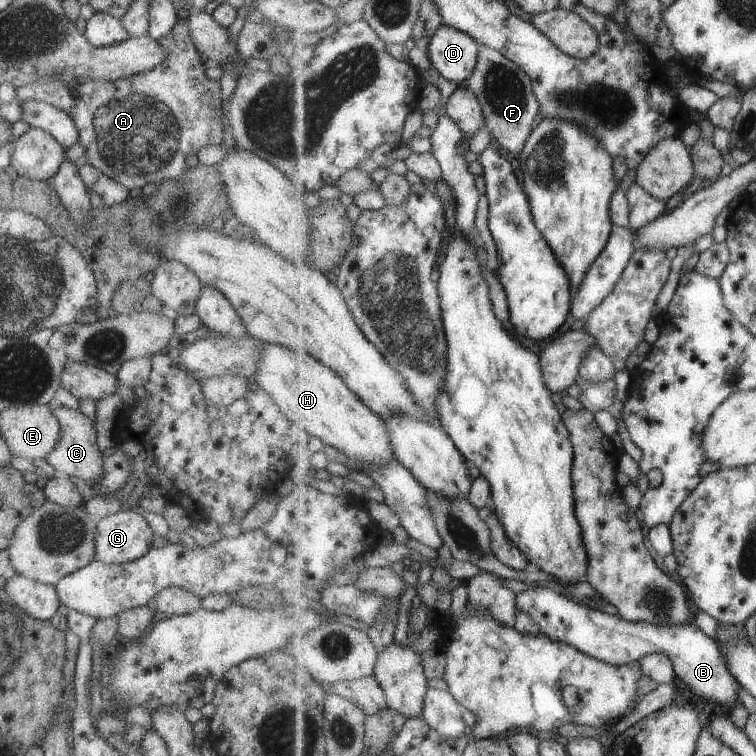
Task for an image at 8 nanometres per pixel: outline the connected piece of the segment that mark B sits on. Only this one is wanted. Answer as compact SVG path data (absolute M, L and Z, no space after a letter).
M535 586L517 594L518 614L529 614L545 636L555 642L566 642L585 654L612 665L633 664L653 653L663 653L673 661L679 682L695 694L712 700L720 707L732 712L735 703L741 704L738 689L742 685L732 674L727 659L719 652L716 640L707 636L692 621L669 626L655 626L655 622L629 622L617 615L609 615L599 609L587 608L577 604L575 599L559 594L545 586Z

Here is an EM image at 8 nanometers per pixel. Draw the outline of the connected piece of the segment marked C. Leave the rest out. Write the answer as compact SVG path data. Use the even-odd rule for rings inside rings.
M53 403L50 405L51 414L55 416L59 423L59 440L55 448L44 457L56 474L63 474L67 477L81 478L87 485L97 482L103 474L101 468L101 451L96 443L96 426L87 416L83 416L75 408L67 408L64 405Z

